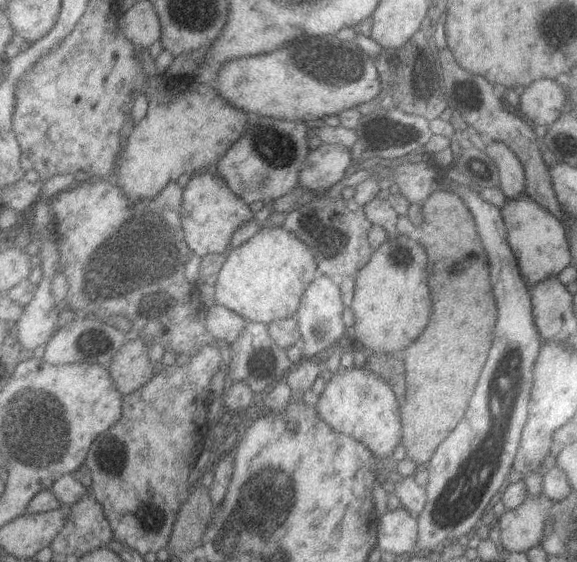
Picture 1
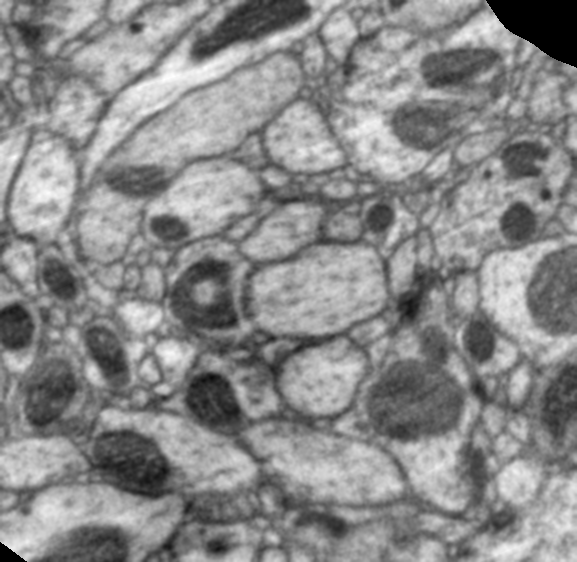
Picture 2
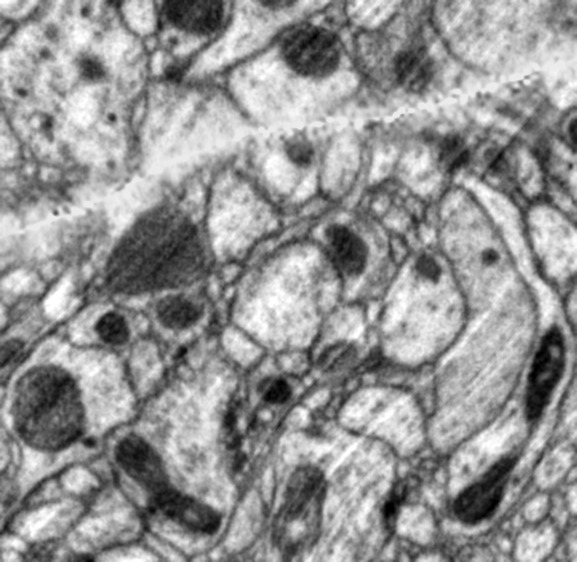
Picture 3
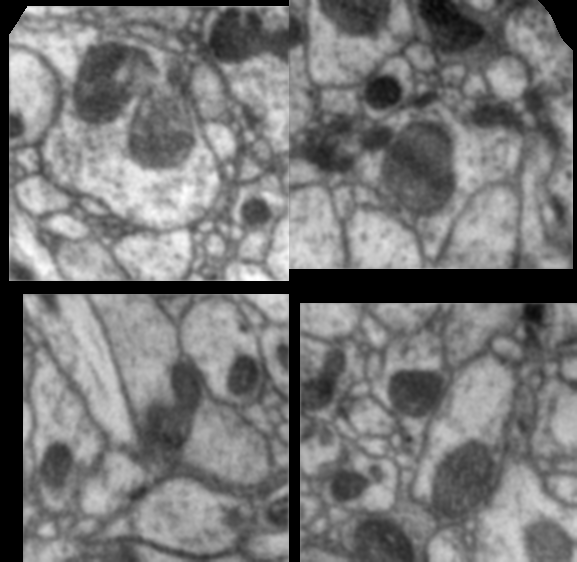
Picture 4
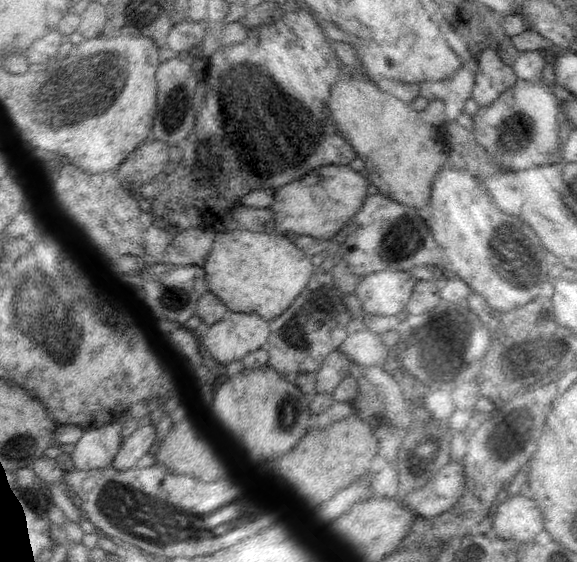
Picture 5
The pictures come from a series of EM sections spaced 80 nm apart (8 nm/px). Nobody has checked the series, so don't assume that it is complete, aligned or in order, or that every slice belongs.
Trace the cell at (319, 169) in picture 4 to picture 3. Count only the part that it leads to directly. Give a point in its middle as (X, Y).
(238, 346)

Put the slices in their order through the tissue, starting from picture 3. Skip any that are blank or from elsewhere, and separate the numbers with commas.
3, 1, 5, 2, 4

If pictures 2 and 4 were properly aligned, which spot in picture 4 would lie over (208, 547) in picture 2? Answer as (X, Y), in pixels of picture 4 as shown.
(554, 429)

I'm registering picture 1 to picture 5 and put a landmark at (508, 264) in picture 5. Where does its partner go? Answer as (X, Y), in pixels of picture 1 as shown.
(334, 71)

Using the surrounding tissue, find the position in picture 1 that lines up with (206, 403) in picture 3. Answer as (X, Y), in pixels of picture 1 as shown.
(187, 389)

